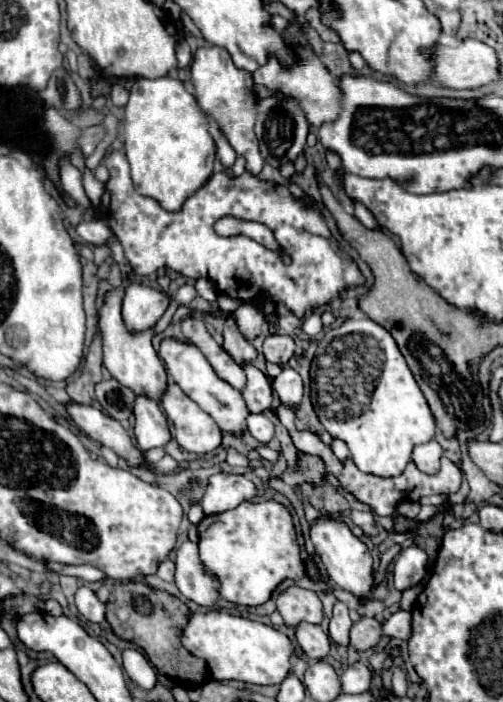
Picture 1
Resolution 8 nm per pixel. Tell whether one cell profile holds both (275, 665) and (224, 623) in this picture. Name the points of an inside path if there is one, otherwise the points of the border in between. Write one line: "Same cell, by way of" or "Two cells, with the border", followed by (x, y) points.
Same cell, by way of (253, 652), (236, 642)

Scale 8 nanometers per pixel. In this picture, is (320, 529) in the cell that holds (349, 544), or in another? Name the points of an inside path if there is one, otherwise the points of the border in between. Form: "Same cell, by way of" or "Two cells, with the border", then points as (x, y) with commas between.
Same cell, by way of (332, 532)

